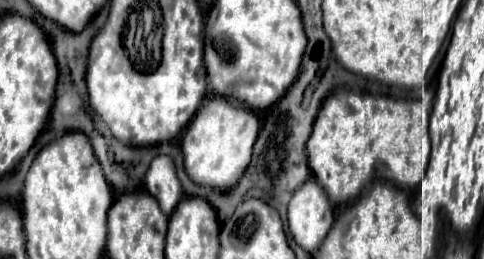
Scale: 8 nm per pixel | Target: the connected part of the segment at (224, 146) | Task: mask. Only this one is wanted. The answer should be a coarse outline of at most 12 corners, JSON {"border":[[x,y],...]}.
{"border":[[206,98],[182,138],[196,184],[230,192],[250,166],[258,116]]}

